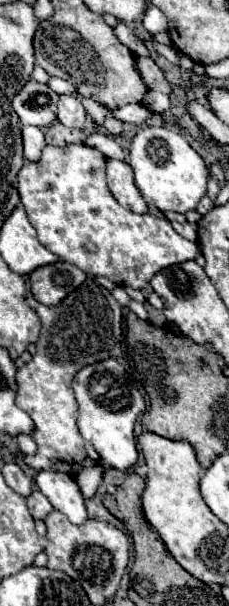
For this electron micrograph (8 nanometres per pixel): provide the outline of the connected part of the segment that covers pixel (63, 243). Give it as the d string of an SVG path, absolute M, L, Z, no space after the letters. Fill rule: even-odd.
M84 143L54 147L46 145L42 149L42 157L36 163L24 163L18 171L18 193L20 203L26 209L28 221L34 225L40 243L58 255L62 261L80 267L90 277L108 277L120 287L142 289L150 279L164 267L184 263L188 259L196 259L200 255L200 247L192 241L180 237L168 219L158 219L150 213L138 215L124 209L110 193L106 185L106 161L108 157L94 147Z

